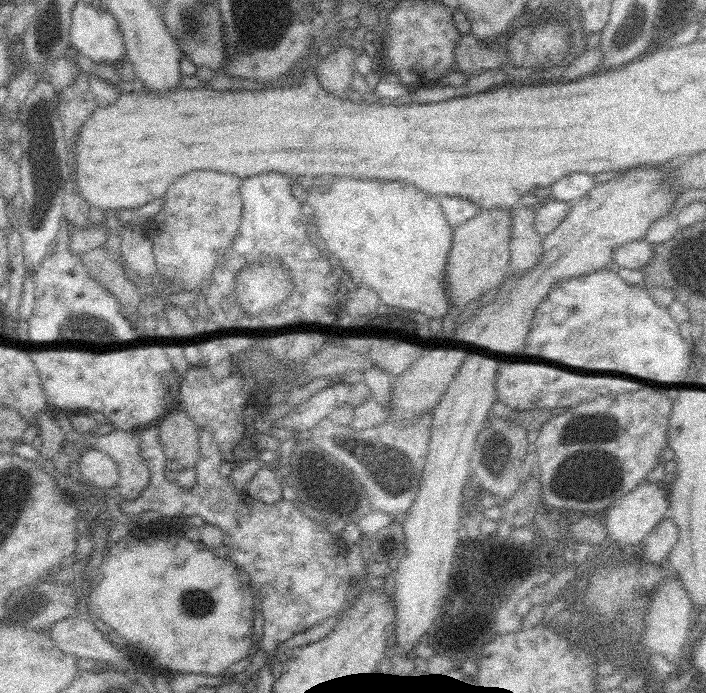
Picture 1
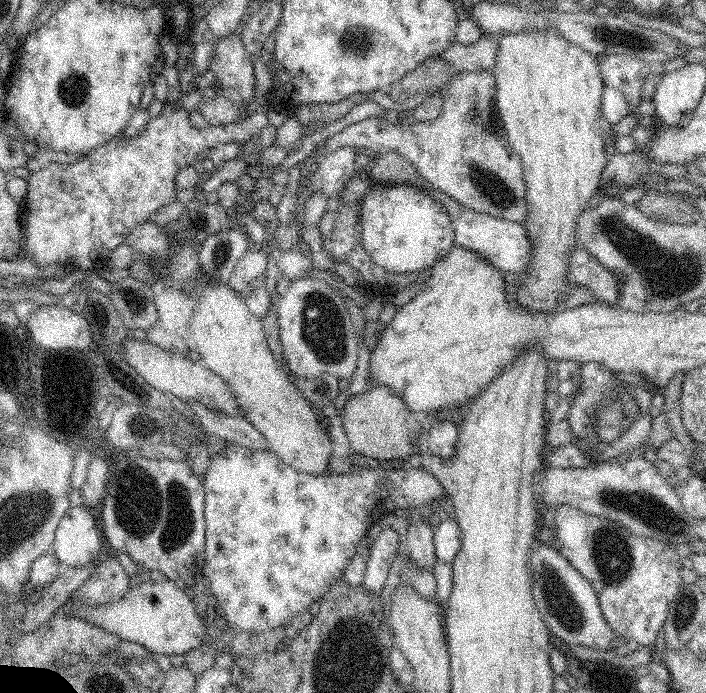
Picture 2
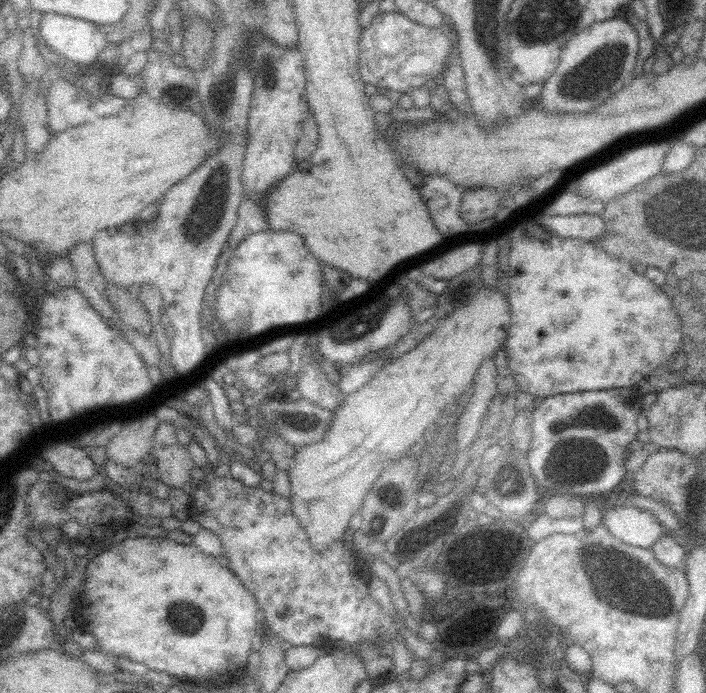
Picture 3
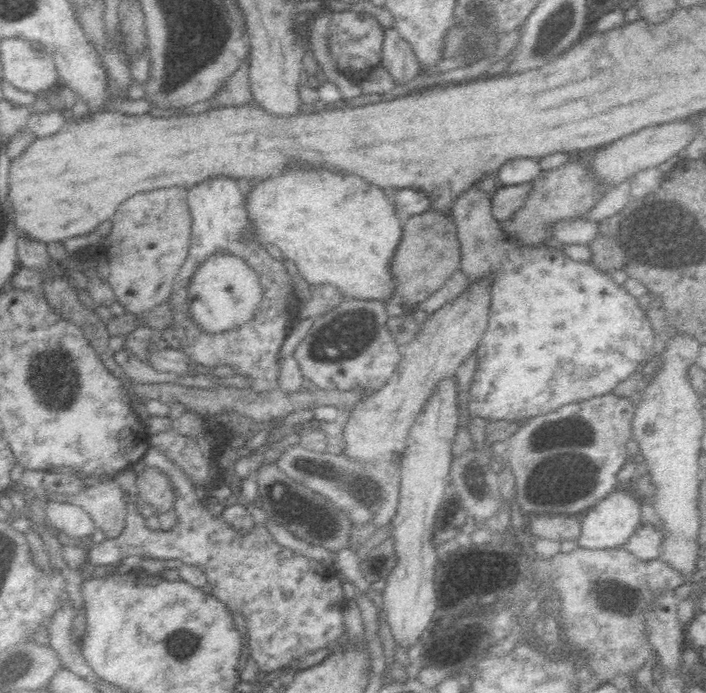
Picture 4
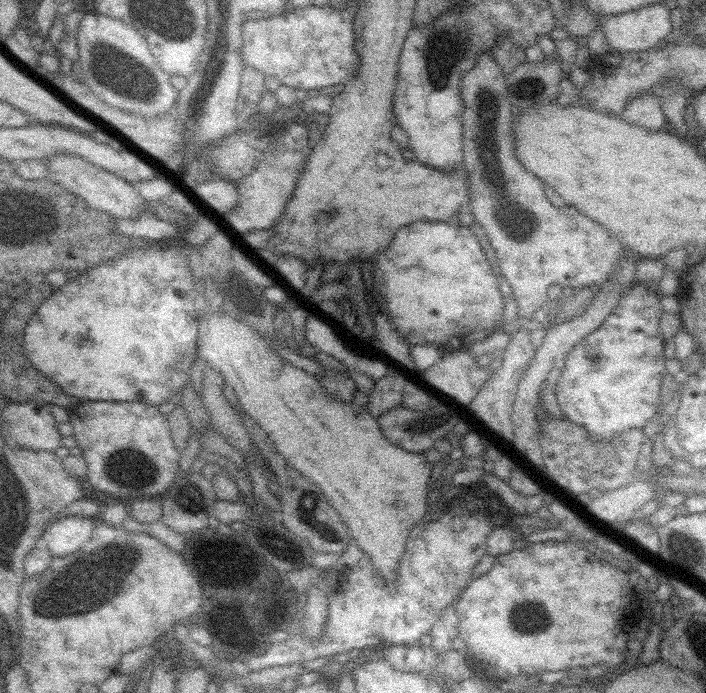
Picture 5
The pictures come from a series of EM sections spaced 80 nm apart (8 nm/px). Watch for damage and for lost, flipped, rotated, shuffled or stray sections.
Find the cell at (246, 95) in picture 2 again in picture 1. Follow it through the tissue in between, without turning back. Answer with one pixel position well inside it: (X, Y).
(123, 446)

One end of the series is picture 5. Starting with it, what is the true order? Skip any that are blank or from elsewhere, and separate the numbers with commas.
5, 3, 2, 4, 1

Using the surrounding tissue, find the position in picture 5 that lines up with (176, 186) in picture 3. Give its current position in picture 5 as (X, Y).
(531, 179)

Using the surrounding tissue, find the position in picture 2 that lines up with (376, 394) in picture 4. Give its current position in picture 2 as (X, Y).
(266, 349)

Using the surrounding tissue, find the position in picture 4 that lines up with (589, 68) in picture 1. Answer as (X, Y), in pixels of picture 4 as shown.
(526, 54)

